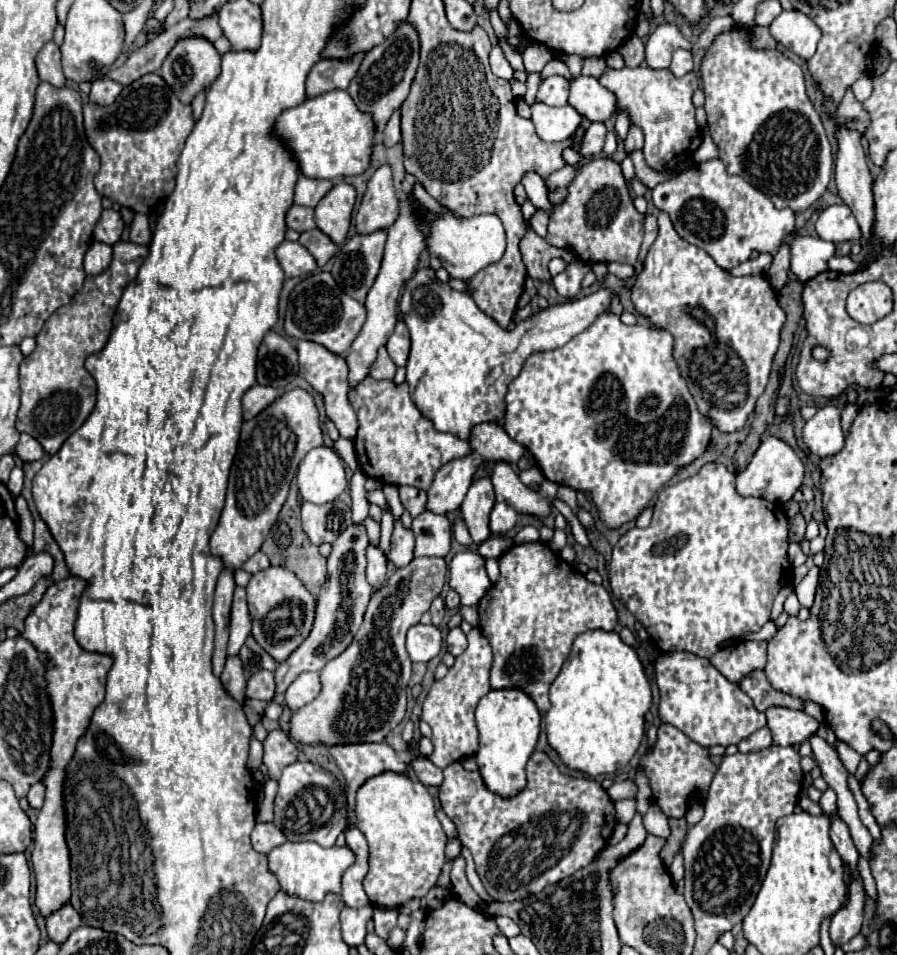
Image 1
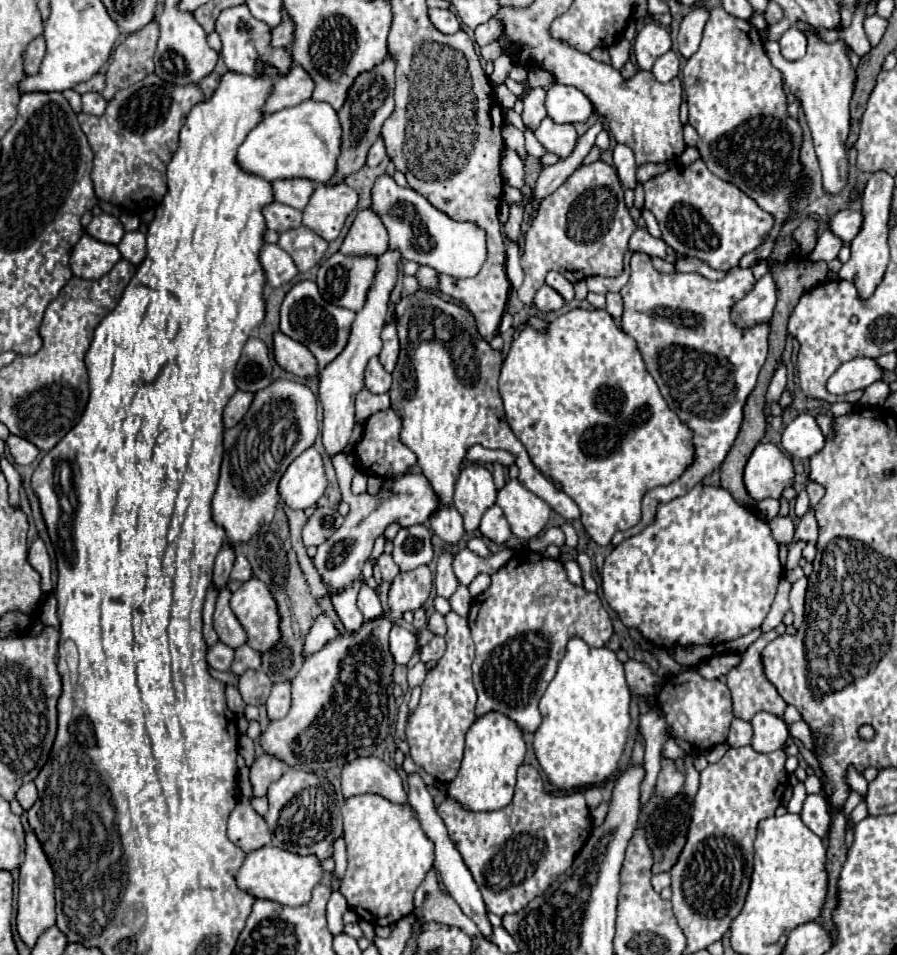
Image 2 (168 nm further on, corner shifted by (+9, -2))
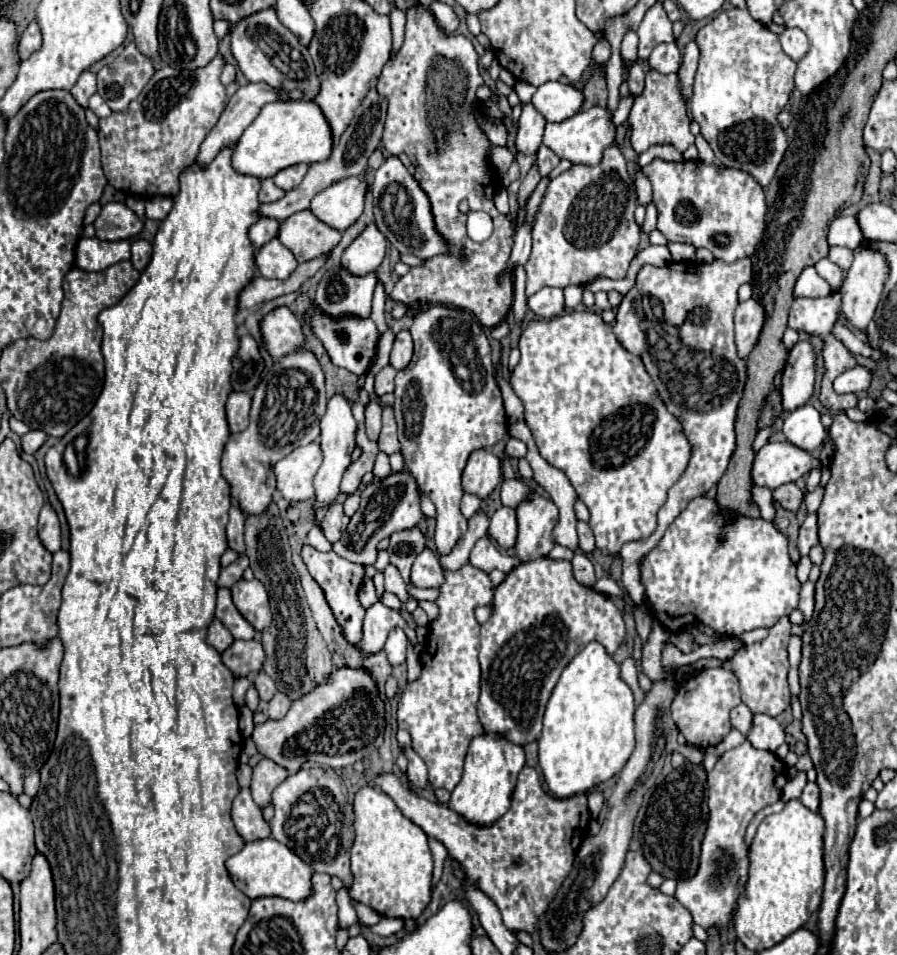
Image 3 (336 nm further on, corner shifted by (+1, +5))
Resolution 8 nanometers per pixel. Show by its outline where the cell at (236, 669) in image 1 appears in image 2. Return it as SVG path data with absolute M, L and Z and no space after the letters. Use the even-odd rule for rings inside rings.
M218 642L212 648L208 648L206 660L216 670L230 670L230 666L234 662L234 650L232 648L226 648L226 644Z

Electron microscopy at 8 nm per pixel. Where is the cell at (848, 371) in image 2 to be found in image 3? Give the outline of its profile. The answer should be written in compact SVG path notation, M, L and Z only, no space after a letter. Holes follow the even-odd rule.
M856 365L852 369L848 369L846 373L838 375L836 381L834 381L834 391L836 393L860 393L860 391L866 391L868 385L872 381L872 373L870 369L862 367L862 365Z

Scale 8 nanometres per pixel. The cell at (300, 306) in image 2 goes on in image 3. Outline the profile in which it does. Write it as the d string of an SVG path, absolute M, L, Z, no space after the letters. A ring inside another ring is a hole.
M300 295L296 305L298 305L298 311L302 313L302 317L312 325L314 333L324 343L324 349L328 351L334 365L344 367L344 369L352 371L354 375L366 375L368 373L368 369L376 357L376 343L380 337L372 319L358 321L358 317L344 317L344 319L334 321L332 317L322 317L322 313L318 313L318 309L314 309L312 299L308 295Z

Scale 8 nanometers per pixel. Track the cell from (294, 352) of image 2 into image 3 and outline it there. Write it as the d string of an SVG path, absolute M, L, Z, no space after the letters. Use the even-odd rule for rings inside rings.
M276 307L260 321L262 341L272 359L284 357L304 345L300 321L288 307Z

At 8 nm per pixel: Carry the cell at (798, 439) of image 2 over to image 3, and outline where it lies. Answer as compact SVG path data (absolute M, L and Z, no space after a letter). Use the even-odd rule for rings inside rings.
M802 405L794 409L784 419L782 433L792 445L804 451L814 451L826 439L826 429L820 423L820 413L812 405Z

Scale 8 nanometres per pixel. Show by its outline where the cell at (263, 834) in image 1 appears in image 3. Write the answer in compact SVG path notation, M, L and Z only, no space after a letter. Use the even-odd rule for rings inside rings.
M240 789L232 803L232 821L244 841L270 837L270 825L262 817L262 809L254 803L250 789Z

